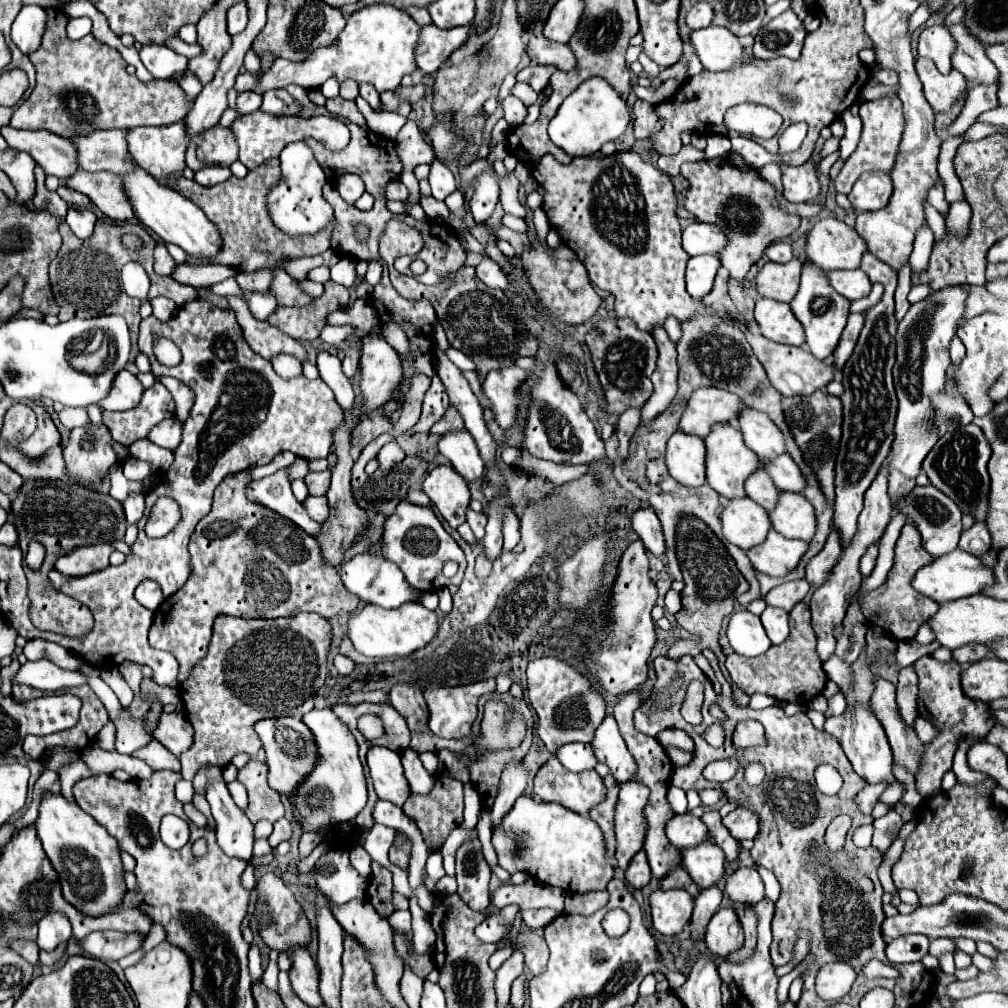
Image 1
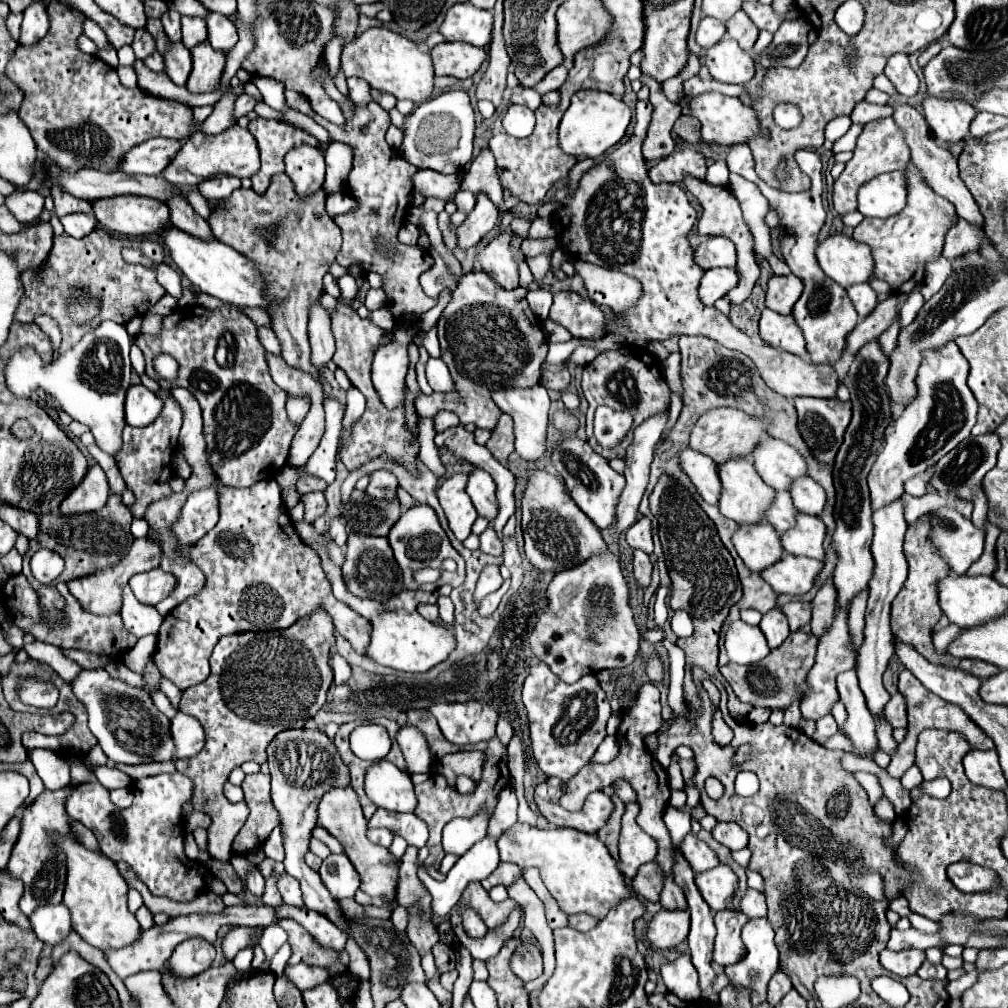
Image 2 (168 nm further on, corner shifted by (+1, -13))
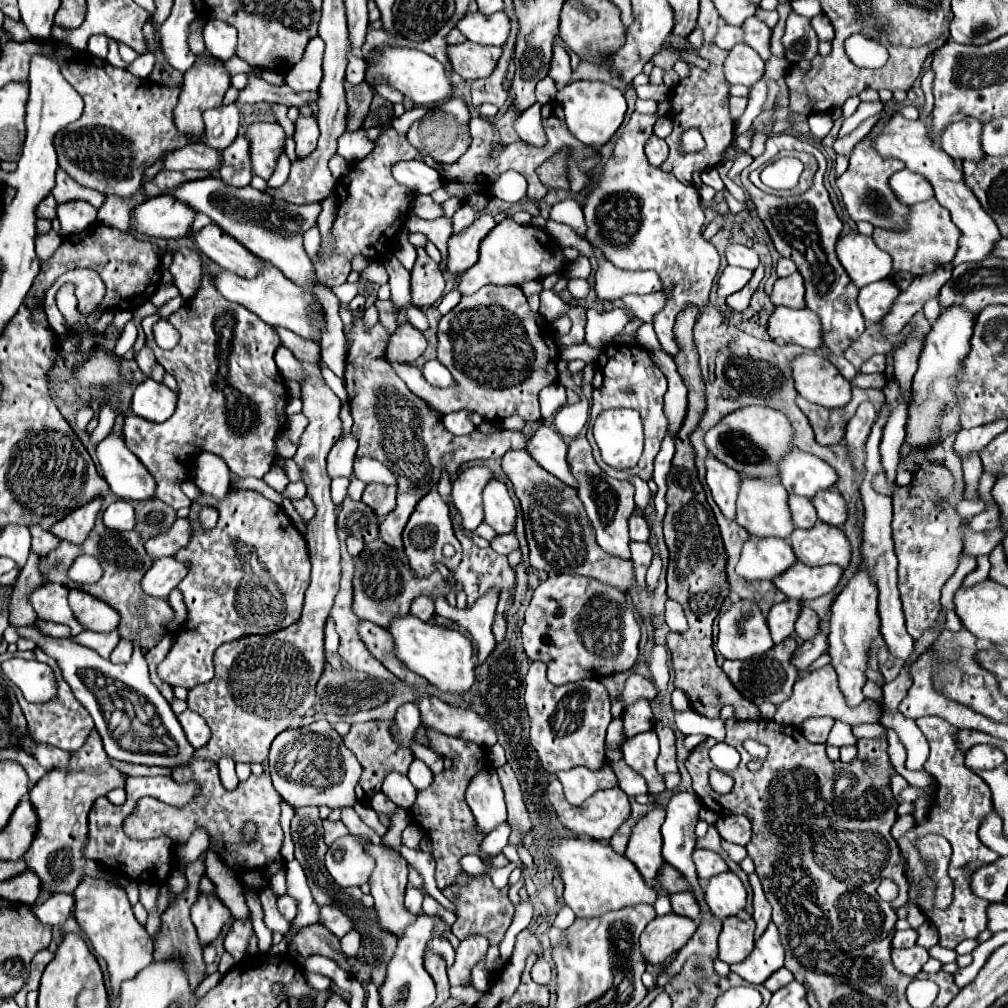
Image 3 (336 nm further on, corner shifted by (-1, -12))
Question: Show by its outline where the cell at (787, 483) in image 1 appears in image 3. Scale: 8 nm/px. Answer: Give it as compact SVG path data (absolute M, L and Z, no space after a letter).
M820 491L814 499L812 499L816 511L818 511L818 519L834 525L834 527L842 527L848 519L848 507L844 497L838 491Z

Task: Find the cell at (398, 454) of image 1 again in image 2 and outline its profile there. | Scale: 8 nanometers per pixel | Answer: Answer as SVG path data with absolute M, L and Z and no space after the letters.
M376 470L370 476L370 484L366 492L374 498L390 500L396 496L396 488L398 488L398 478L390 470Z

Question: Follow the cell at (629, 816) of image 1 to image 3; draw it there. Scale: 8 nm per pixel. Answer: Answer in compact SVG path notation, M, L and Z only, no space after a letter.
M654 807L644 819L636 823L630 835L630 843L626 849L626 857L638 867L642 877L652 883L664 865L662 857L662 835L660 825L665 820L665 810Z

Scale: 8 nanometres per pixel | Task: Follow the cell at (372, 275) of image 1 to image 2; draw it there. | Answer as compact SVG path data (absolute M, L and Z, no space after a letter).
M370 288L368 294L366 294L364 304L366 304L368 310L378 310L378 308L382 308L382 306L386 304L386 294L384 294L384 290L382 290L382 288Z

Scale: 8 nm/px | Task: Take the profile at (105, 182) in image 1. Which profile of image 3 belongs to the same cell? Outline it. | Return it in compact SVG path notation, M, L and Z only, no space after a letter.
M160 195L154 199L146 199L142 205L134 209L132 231L148 237L160 239L178 239L186 237L192 231L192 223L196 213L190 211L186 203L172 199L172 195Z

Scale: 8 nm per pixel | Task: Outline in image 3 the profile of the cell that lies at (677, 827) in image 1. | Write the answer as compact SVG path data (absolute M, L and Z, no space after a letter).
M696 849L692 855L692 861L696 865L696 873L700 881L708 881L710 877L728 871L726 861L718 853L708 851L708 849Z

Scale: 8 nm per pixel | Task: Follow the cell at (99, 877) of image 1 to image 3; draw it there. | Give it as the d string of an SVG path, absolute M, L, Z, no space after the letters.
M84 877L84 881L76 887L74 891L76 899L76 921L88 935L92 947L104 961L108 963L108 973L110 973L110 983L112 991L118 997L120 983L126 979L136 977L138 971L148 967L152 959L152 939L146 933L144 925L140 925L132 913L132 905L124 893L122 887L110 885L104 879L90 879Z

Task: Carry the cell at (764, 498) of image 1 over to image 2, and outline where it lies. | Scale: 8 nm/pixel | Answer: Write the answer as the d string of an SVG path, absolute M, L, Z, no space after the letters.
M782 490L782 492L776 492L774 504L770 504L764 518L768 524L772 524L776 528L778 534L782 534L796 524L794 514L796 514L796 508L792 504L792 498L790 498L790 494L786 494L786 490Z

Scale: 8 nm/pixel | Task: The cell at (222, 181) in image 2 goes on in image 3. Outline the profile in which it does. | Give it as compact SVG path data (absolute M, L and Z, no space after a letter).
M240 135L236 141L222 151L224 165L220 171L220 179L232 187L246 187L250 185L254 173L248 159L248 137Z

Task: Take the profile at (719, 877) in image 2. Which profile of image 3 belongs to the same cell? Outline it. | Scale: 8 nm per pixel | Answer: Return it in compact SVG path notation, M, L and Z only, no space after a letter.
M726 871L708 881L704 901L708 903L712 915L726 919L746 909L746 889L738 875Z

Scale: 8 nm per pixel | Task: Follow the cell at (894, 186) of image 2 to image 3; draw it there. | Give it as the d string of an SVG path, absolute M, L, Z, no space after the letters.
M908 169L894 173L890 179L890 187L898 195L898 199L904 201L906 205L914 205L914 203L934 197L934 191L932 191L932 185L928 183L928 179L924 179L922 175L916 175Z

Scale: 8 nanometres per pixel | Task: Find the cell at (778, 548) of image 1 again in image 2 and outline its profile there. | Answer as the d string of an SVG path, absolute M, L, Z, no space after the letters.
M784 552L782 560L762 570L760 576L772 586L776 594L798 596L806 594L812 588L814 578L820 570L822 562L808 556L790 556L788 552Z

